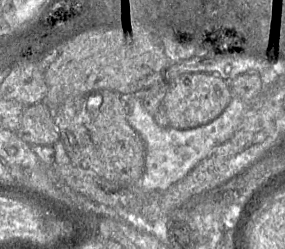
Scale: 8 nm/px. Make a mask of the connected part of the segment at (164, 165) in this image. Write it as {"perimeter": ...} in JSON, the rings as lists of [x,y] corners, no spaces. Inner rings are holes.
{"perimeter":[[[233,96],[224,111],[213,121],[191,129],[161,127],[135,97],[127,98],[127,120],[140,135],[146,146],[145,170],[141,178],[131,185],[143,194],[162,192],[186,176],[216,146],[229,140],[242,123],[249,105],[238,96]]]}

